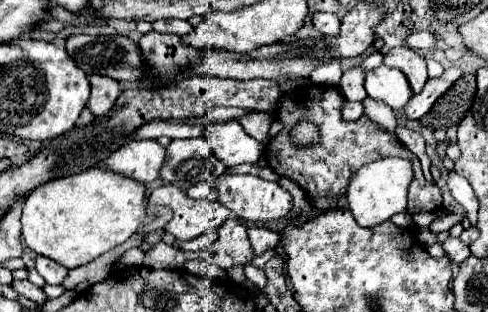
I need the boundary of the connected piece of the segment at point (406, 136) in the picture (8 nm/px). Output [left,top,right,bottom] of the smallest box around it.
[395,128,434,183]

